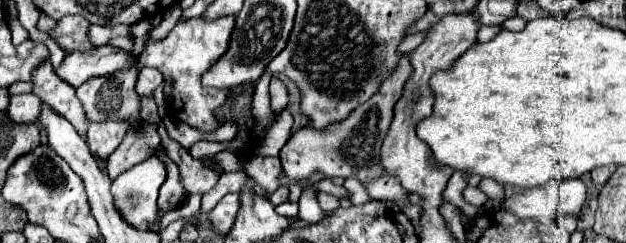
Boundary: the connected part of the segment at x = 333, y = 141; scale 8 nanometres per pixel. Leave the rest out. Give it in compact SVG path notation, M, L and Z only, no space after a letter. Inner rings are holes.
M404 55L400 59L398 69L392 73L392 77L388 77L380 85L378 93L374 97L370 97L364 105L356 107L346 119L336 121L336 123L328 125L326 129L314 129L314 127L306 125L306 127L294 131L294 135L286 141L286 145L280 151L282 169L286 171L286 175L296 181L310 177L312 173L322 173L328 179L332 179L332 177L342 177L342 179L358 177L372 199L394 201L400 211L404 207L408 207L410 193L406 189L402 189L398 179L388 175L386 169L382 167L380 147L382 147L382 141L388 133L394 105L400 99L402 87L406 83L406 79L410 77L410 73L412 73L412 67L408 63L408 55Z

